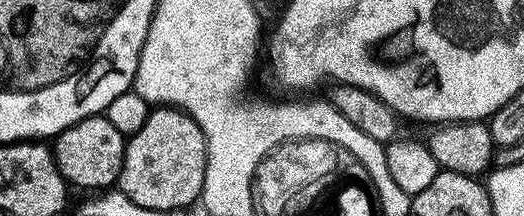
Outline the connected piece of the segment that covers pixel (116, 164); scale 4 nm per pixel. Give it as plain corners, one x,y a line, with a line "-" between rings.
107,115
92,116
89,120
78,122
54,140
56,165
62,178
73,189
89,188
92,194
100,194
119,185
127,149
125,136
118,134
118,129
108,121

